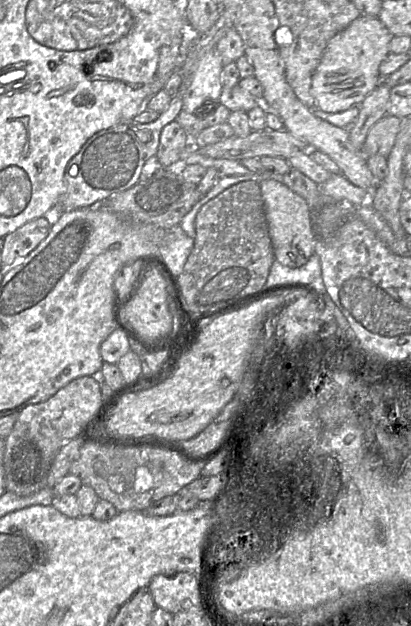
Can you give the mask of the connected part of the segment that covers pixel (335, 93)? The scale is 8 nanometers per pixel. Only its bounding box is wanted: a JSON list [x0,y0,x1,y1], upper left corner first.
[311,16,393,113]

